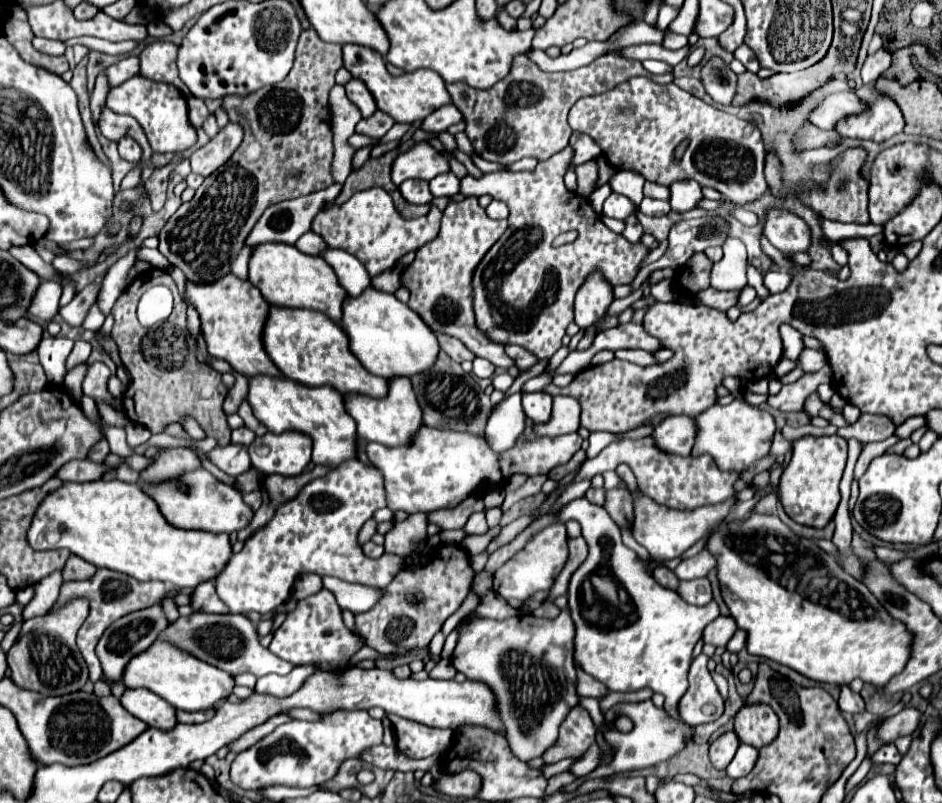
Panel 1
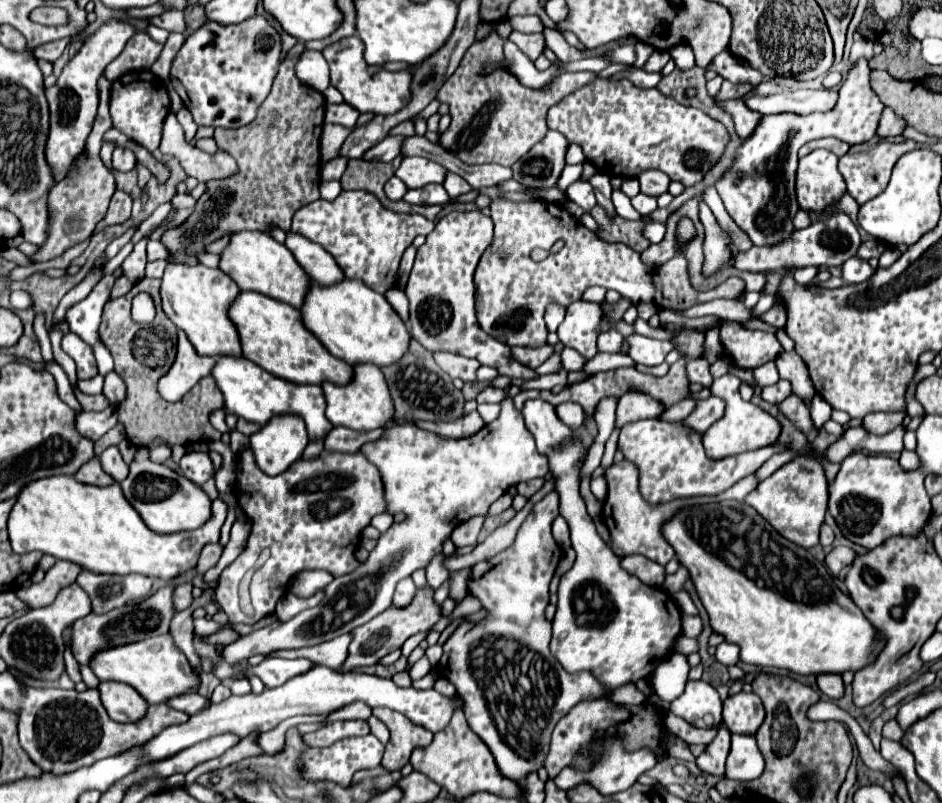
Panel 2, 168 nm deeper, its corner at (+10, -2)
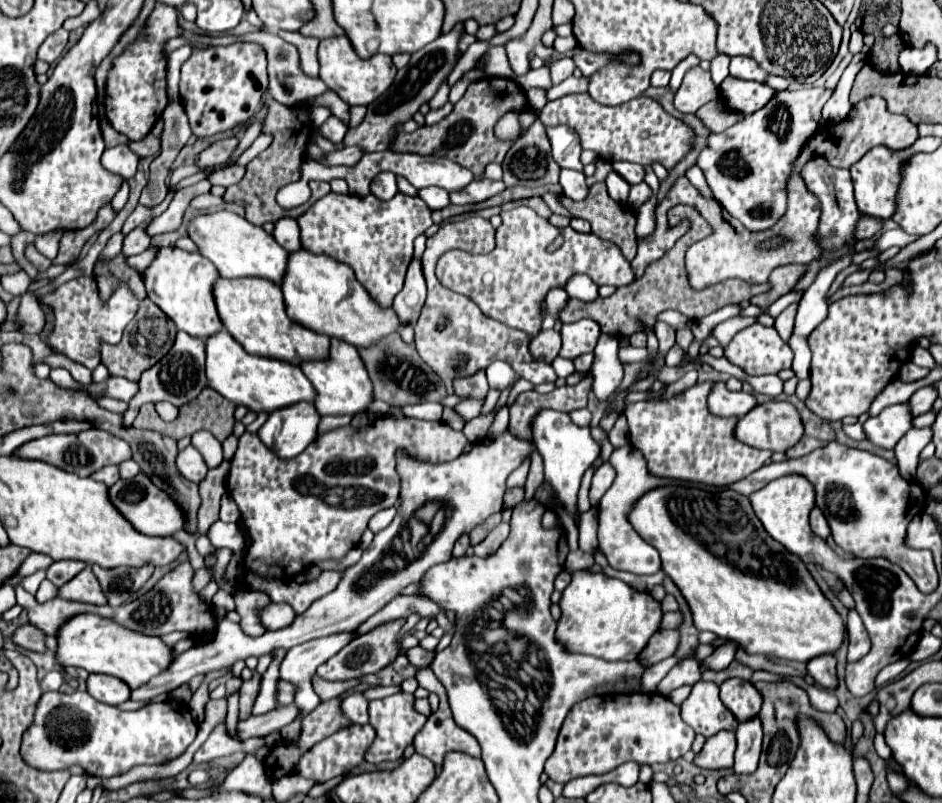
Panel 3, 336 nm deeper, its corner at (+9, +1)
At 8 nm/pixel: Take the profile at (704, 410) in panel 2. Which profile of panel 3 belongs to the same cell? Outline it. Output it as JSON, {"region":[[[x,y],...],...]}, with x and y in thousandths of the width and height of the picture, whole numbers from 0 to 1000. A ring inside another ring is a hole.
{"region":[[[764,474],[758,479],[752,494],[752,507],[762,519],[790,519],[798,507],[803,507],[803,494],[790,487],[773,487]]]}

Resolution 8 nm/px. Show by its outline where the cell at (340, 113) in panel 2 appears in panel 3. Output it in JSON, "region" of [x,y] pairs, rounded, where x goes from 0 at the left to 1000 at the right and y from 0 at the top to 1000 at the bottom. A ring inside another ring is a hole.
{"region":[[[351,143],[348,151],[344,153],[344,171],[350,178],[355,178],[357,186],[365,186],[365,168],[367,168],[367,163],[369,163],[369,158],[363,151],[359,151],[359,147],[355,146],[355,143]]]}

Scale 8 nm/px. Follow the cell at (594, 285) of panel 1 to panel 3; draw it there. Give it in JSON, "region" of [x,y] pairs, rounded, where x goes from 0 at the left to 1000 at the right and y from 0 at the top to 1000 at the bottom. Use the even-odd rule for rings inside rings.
{"region":[[[616,397],[603,405],[597,405],[597,437],[594,445],[611,447],[620,440],[628,440],[637,420],[637,407],[628,397]]]}

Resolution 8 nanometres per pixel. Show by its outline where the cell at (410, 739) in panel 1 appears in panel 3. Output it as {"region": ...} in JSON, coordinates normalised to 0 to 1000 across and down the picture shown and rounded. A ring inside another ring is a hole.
{"region":[[[420,863],[408,870],[397,870],[393,873],[391,880],[391,900],[397,905],[399,910],[399,920],[395,923],[395,928],[391,930],[391,935],[386,938],[386,948],[391,950],[406,950],[406,948],[420,948],[429,940],[429,933],[437,925],[439,915],[450,905],[452,893],[446,890],[439,883],[439,866],[435,863]]]}

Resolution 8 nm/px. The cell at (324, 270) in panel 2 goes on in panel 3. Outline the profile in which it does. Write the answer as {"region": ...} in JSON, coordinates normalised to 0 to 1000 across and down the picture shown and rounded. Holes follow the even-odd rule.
{"region":[[[297,273],[297,275],[293,275],[289,295],[304,313],[314,310],[314,305],[318,305],[318,285],[316,285],[314,273]]]}

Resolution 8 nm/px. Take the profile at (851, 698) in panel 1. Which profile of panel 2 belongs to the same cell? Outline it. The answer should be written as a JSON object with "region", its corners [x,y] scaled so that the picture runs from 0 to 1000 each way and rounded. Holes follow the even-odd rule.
{"region":[[[869,842],[867,844],[867,854],[874,864],[878,864],[882,872],[891,872],[897,862],[893,842]]]}

